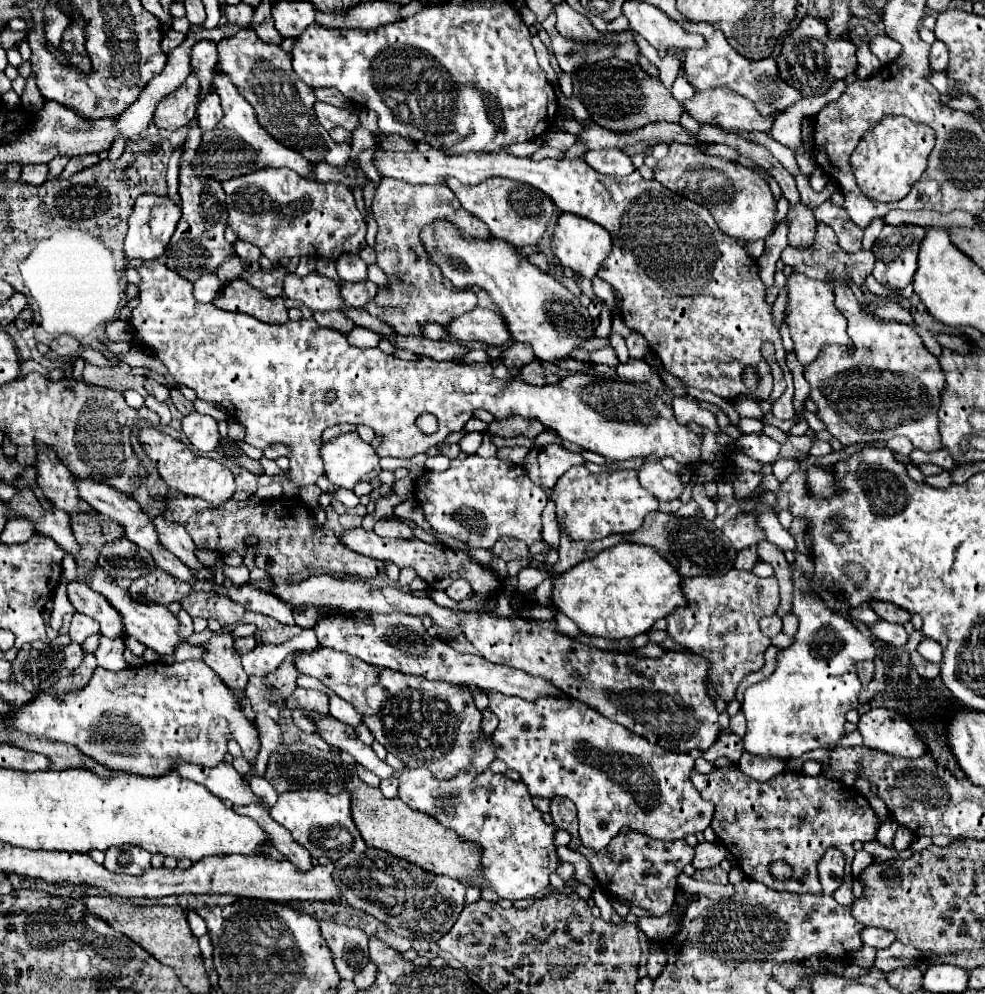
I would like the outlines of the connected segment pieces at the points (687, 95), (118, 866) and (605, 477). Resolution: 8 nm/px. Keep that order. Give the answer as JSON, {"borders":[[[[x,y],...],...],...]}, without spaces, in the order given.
{"borders":[[[[680,70],[676,76],[676,84],[672,84],[672,96],[684,104],[686,100],[690,100],[694,96],[694,88],[690,88],[690,84],[686,82],[686,72]]],[[[118,846],[106,850],[104,866],[118,874],[142,874],[150,868],[152,854],[140,846]]],[[[574,466],[570,472],[566,472],[558,484],[552,488],[552,500],[556,502],[556,514],[558,524],[564,526],[572,540],[598,540],[606,538],[610,534],[628,534],[642,526],[642,520],[648,512],[658,508],[658,500],[654,494],[650,494],[640,482],[636,470],[618,470],[614,474],[590,474],[586,466]]]]}

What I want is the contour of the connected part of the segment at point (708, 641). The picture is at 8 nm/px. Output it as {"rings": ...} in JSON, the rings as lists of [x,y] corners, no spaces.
{"rings":[[[732,568],[718,576],[682,578],[680,586],[686,596],[686,606],[676,608],[666,616],[668,634],[680,646],[690,648],[712,662],[712,672],[708,676],[710,692],[720,694],[724,702],[730,702],[742,678],[764,666],[764,652],[770,646],[770,638],[762,636],[758,620],[776,614],[776,608],[780,606],[778,580],[776,576],[758,578],[748,570]]]}

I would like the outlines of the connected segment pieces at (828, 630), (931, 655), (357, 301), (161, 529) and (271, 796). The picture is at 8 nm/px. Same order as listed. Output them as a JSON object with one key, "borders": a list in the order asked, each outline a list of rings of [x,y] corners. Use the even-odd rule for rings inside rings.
{"borders":[[[[794,578],[794,604],[792,614],[798,616],[800,626],[798,632],[820,632],[820,638],[812,636],[794,636],[794,644],[790,648],[784,648],[778,652],[778,666],[772,676],[768,676],[764,682],[758,682],[750,686],[744,692],[742,712],[746,716],[746,734],[742,738],[744,750],[758,758],[778,758],[778,760],[790,760],[796,756],[802,756],[808,750],[816,748],[828,748],[840,742],[844,732],[844,714],[850,708],[858,708],[858,692],[860,692],[860,680],[856,676],[854,660],[872,660],[876,656],[876,648],[866,636],[866,632],[860,632],[844,614],[838,614],[830,610],[818,594],[806,594],[810,592],[810,584],[806,578]]],[[[926,636],[922,638],[922,642],[918,644],[916,650],[930,662],[940,662],[942,660],[942,646],[936,640],[930,640]]],[[[362,280],[362,282],[342,282],[342,298],[352,308],[360,308],[362,304],[370,302],[374,298],[374,292],[376,290],[378,290],[378,286],[374,282],[370,282],[370,280]]],[[[156,516],[154,524],[156,524],[158,538],[164,548],[168,548],[178,558],[182,558],[186,564],[190,564],[193,572],[204,568],[200,560],[196,558],[196,548],[194,548],[194,542],[190,540],[190,534],[186,534],[186,528],[182,528],[176,522],[166,520],[164,516]]],[[[252,776],[252,778],[250,778],[250,788],[252,788],[252,792],[254,792],[256,796],[260,796],[260,798],[264,800],[266,806],[274,806],[274,804],[276,804],[278,794],[276,794],[276,790],[272,788],[272,784],[270,784],[266,778]]]]}

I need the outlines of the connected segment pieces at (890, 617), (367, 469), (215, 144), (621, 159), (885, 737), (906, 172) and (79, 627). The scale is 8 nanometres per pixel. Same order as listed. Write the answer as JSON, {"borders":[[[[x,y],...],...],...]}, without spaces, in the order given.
{"borders":[[[[870,600],[868,604],[870,604],[870,608],[872,608],[880,618],[884,618],[886,622],[904,624],[904,622],[910,620],[910,614],[908,614],[906,610],[896,608],[896,606],[890,604],[890,602],[884,602],[884,600]]],[[[346,432],[346,434],[340,434],[336,436],[334,440],[330,442],[324,442],[322,444],[322,460],[324,460],[324,474],[328,476],[328,480],[338,486],[338,488],[348,488],[352,490],[358,482],[366,480],[370,482],[372,478],[376,478],[382,468],[380,468],[380,458],[378,454],[374,452],[374,448],[370,444],[366,444],[356,432]]],[[[216,72],[214,76],[214,92],[222,98],[222,108],[224,108],[224,118],[218,122],[218,126],[212,132],[204,134],[202,140],[202,148],[198,152],[198,164],[202,164],[202,168],[206,168],[206,172],[210,172],[216,180],[228,180],[234,174],[244,174],[246,170],[254,170],[254,168],[264,168],[264,166],[274,166],[274,168],[290,168],[294,172],[298,172],[300,176],[308,178],[310,172],[310,162],[306,158],[302,158],[302,154],[294,152],[292,148],[286,148],[282,144],[278,144],[270,134],[264,132],[264,128],[260,128],[260,124],[256,122],[254,116],[254,108],[244,100],[244,96],[240,96],[240,92],[234,88],[234,84],[230,82],[230,78],[224,72]]],[[[606,148],[606,150],[590,150],[584,154],[584,160],[596,170],[604,172],[610,176],[628,176],[634,172],[630,156],[616,148]]],[[[870,708],[860,716],[856,730],[862,734],[864,746],[872,750],[906,758],[926,754],[926,746],[914,734],[912,726],[890,708]]],[[[886,116],[882,118],[874,128],[866,130],[864,136],[860,138],[858,146],[854,148],[852,156],[850,156],[850,166],[856,178],[858,188],[874,202],[894,202],[904,198],[910,188],[916,184],[916,180],[922,176],[922,172],[926,170],[926,162],[928,162],[928,154],[934,148],[934,130],[924,126],[924,124],[916,124],[906,116]]],[[[80,612],[74,614],[74,618],[70,622],[70,628],[68,628],[68,636],[70,636],[72,642],[82,644],[90,634],[96,634],[96,632],[100,632],[100,626],[98,626],[96,620],[92,620],[92,618],[88,618]]]]}

